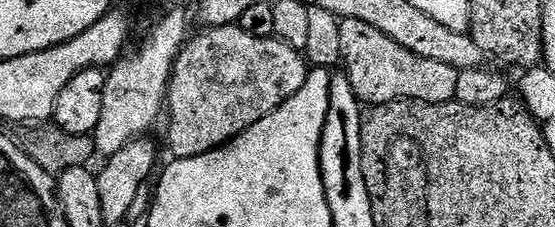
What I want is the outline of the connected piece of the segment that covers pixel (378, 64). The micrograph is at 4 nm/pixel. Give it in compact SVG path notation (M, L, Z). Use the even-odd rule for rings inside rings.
M341 19L339 37L343 52L341 66L355 88L355 96L366 107L386 106L388 102L452 102L457 97L455 84L459 71L454 66L423 60L415 52L407 52L391 36L383 36L379 28L371 28L363 20Z

